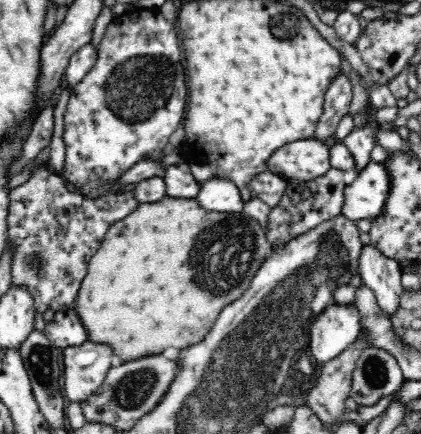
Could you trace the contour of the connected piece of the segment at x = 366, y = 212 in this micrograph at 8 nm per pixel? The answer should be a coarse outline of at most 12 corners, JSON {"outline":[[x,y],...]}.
{"outline":[[369,162],[344,189],[342,215],[354,223],[382,215],[388,168]]}

